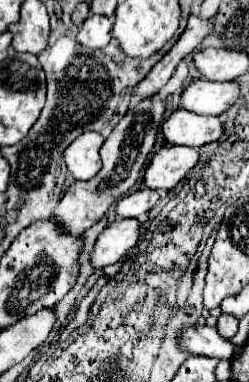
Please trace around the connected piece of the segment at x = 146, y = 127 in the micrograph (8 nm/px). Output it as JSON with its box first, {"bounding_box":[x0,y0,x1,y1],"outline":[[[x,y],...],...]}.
{"bounding_box":[52,95,166,235],"outline":[[[158,95],[130,105],[126,115],[120,119],[116,129],[112,129],[110,137],[104,141],[100,149],[102,171],[90,181],[76,181],[74,185],[70,185],[62,201],[54,209],[52,217],[56,217],[56,221],[66,231],[70,231],[72,235],[82,235],[98,219],[102,219],[112,205],[116,205],[122,197],[126,197],[130,187],[138,183],[140,175],[148,165],[150,151],[156,145],[156,135],[160,131],[160,125],[164,123],[164,113],[166,113],[166,101]]]}

